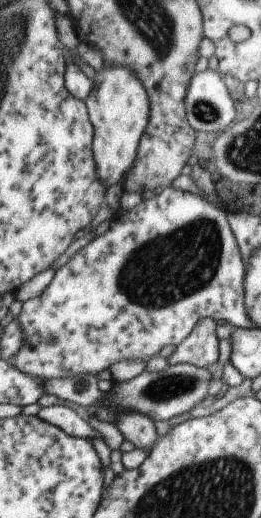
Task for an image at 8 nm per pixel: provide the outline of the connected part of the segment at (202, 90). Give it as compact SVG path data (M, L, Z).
M211 68L191 76L186 98L186 116L196 132L221 132L235 119L235 105L224 76Z

